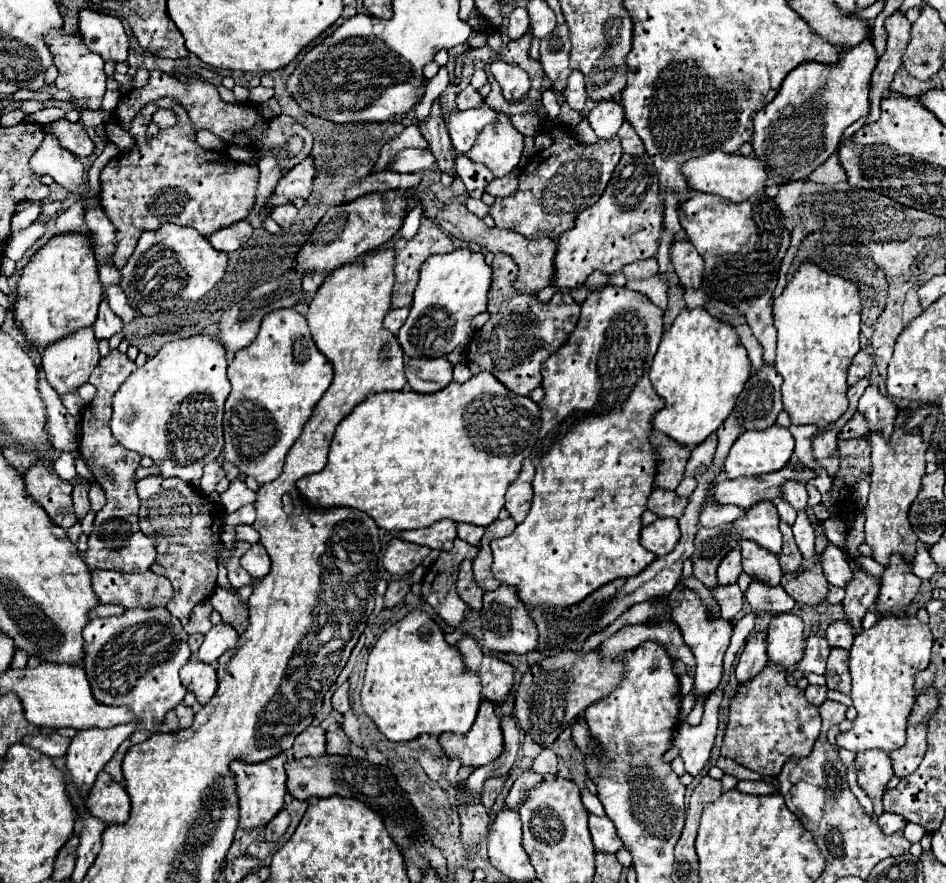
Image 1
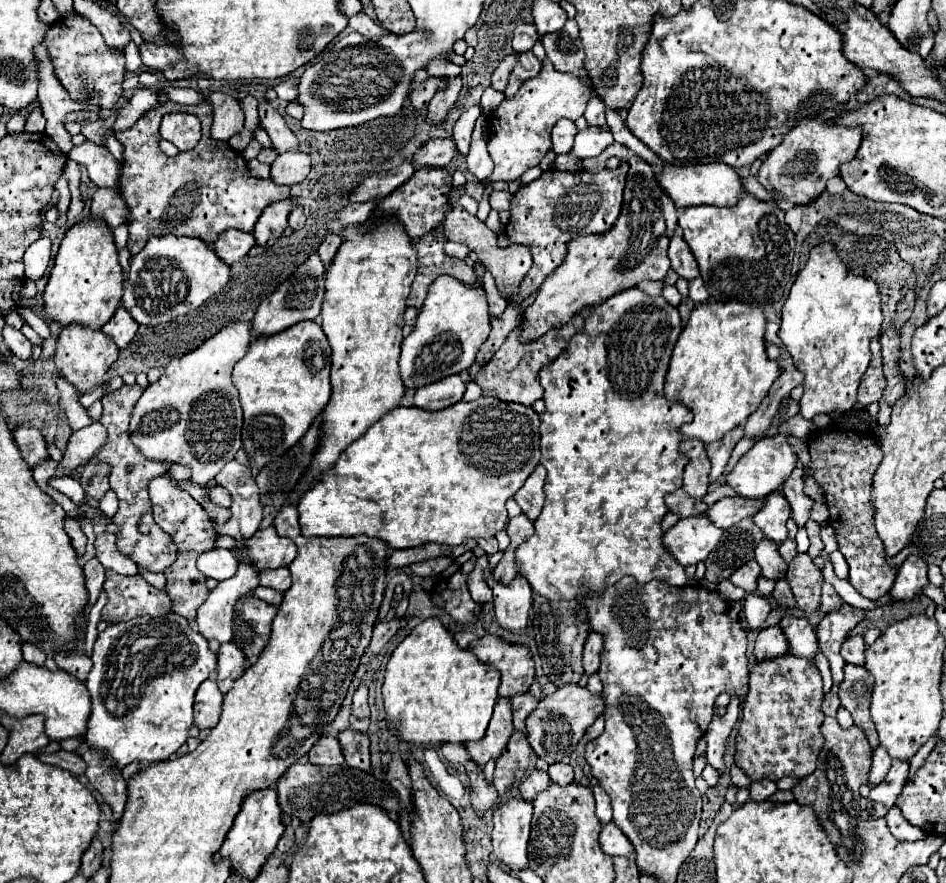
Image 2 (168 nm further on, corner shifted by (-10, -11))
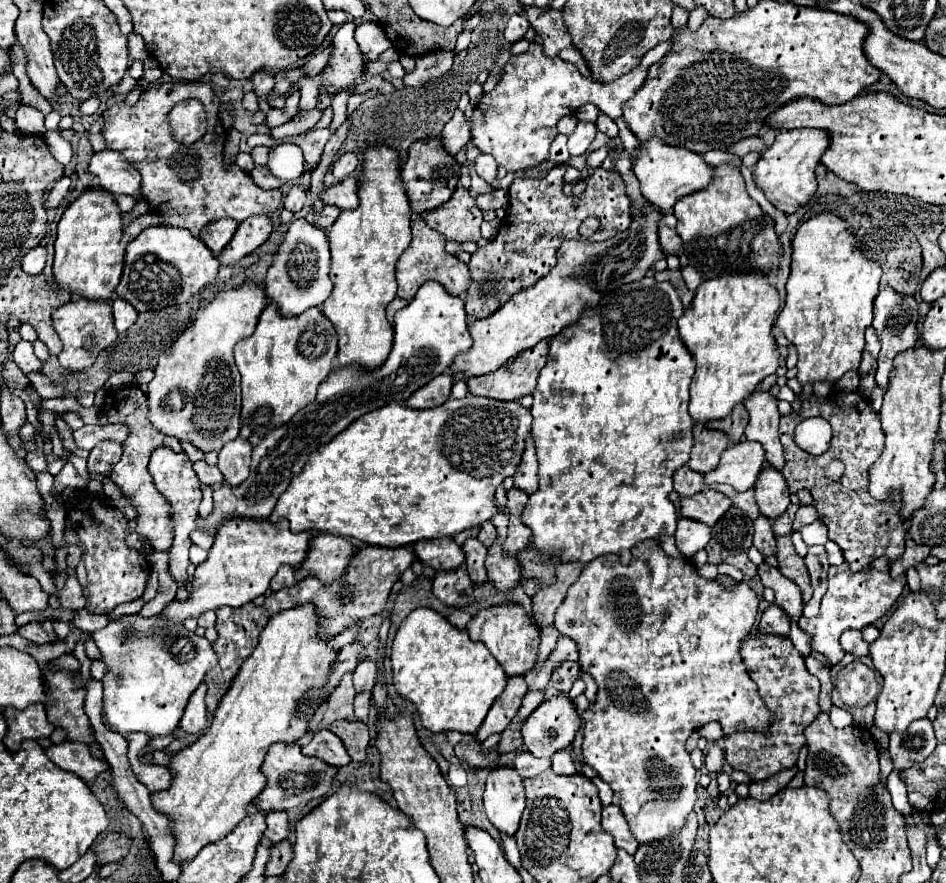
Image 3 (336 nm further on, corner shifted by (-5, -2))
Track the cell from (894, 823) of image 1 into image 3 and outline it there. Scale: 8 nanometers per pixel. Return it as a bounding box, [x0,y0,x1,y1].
[887,772,913,816]

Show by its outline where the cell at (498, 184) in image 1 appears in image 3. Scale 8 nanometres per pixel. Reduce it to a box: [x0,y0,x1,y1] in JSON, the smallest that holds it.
[477,188,507,210]

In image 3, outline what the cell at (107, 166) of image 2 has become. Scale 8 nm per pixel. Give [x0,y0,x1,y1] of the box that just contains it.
[89,148,141,200]

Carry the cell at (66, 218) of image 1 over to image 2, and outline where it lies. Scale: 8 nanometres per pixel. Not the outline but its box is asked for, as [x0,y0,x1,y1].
[90,189,128,229]

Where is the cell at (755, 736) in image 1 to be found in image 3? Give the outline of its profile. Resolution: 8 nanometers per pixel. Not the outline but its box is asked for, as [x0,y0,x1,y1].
[725,634,819,782]

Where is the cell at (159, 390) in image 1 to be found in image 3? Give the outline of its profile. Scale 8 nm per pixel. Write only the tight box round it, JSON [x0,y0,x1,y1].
[147,282,265,452]

